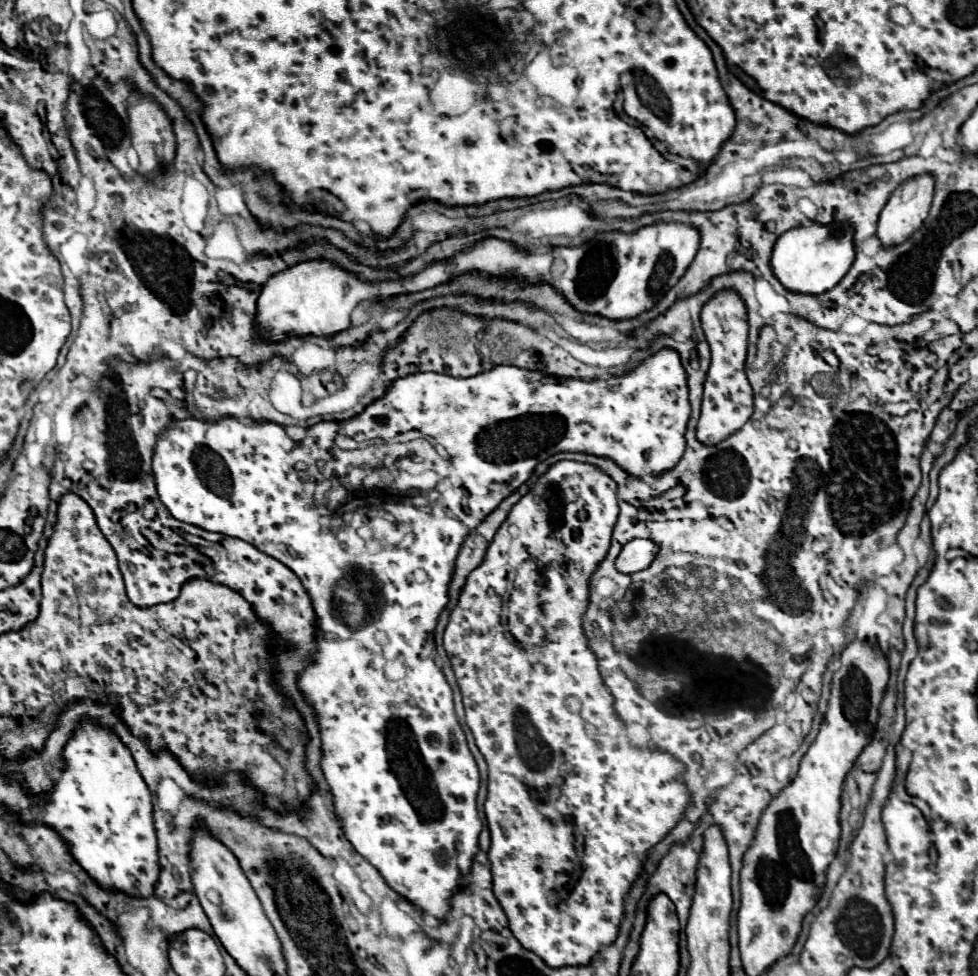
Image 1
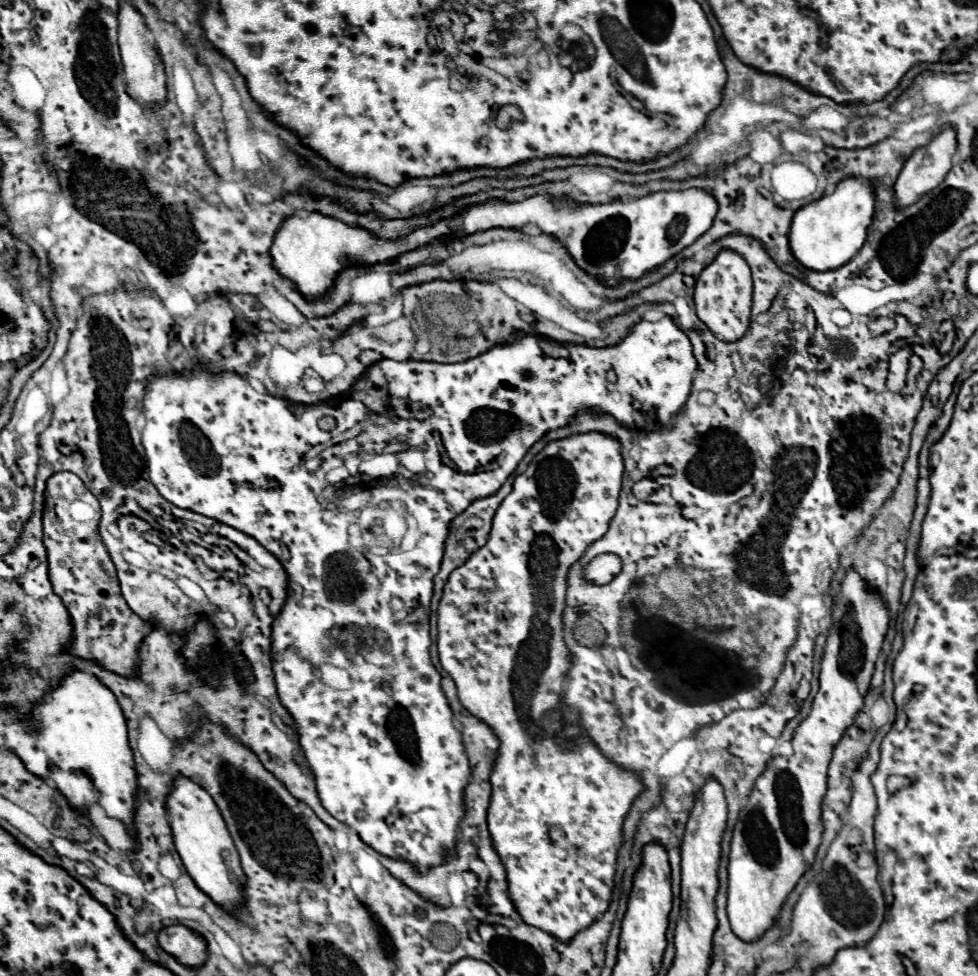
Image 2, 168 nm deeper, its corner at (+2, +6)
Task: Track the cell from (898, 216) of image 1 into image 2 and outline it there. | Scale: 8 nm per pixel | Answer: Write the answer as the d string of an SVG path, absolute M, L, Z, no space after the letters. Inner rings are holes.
M946 127L940 135L936 135L928 145L914 151L914 155L904 163L900 175L894 183L894 209L904 211L904 207L910 207L912 203L916 203L916 199L920 199L920 195L926 195L928 191L936 189L952 167L954 151L956 151L956 133L950 127Z

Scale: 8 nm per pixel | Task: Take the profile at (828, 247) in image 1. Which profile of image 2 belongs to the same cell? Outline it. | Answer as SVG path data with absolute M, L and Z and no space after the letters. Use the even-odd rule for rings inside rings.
M850 177L840 181L832 193L798 209L792 217L788 243L794 259L810 271L834 271L850 261L864 245L866 229L874 215L874 189L868 181Z

